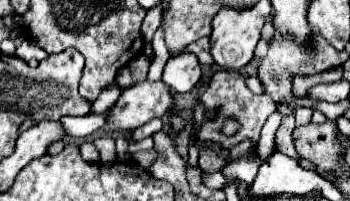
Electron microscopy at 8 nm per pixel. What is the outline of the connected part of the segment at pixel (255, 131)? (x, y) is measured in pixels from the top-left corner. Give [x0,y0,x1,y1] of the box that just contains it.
[199,70,277,168]

